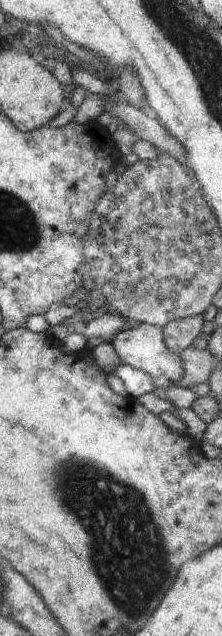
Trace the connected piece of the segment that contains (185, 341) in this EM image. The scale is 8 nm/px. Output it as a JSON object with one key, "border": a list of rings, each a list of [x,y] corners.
{"border":[[[196,314],[166,324],[162,328],[165,346],[172,353],[180,354],[183,349],[193,345],[199,335],[203,335],[201,329],[204,321],[203,314]]]}

